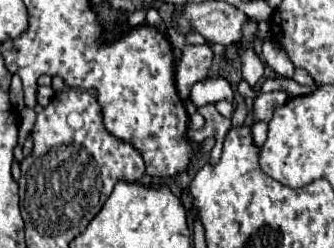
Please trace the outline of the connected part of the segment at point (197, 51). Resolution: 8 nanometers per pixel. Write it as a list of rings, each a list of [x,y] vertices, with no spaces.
[[[176,26],[166,28],[168,40],[174,48],[182,50],[180,62],[176,66],[176,86],[178,94],[182,100],[190,98],[190,90],[196,82],[202,82],[210,74],[210,64],[212,64],[212,50],[210,48],[198,48],[186,42],[184,34],[178,32]]]

